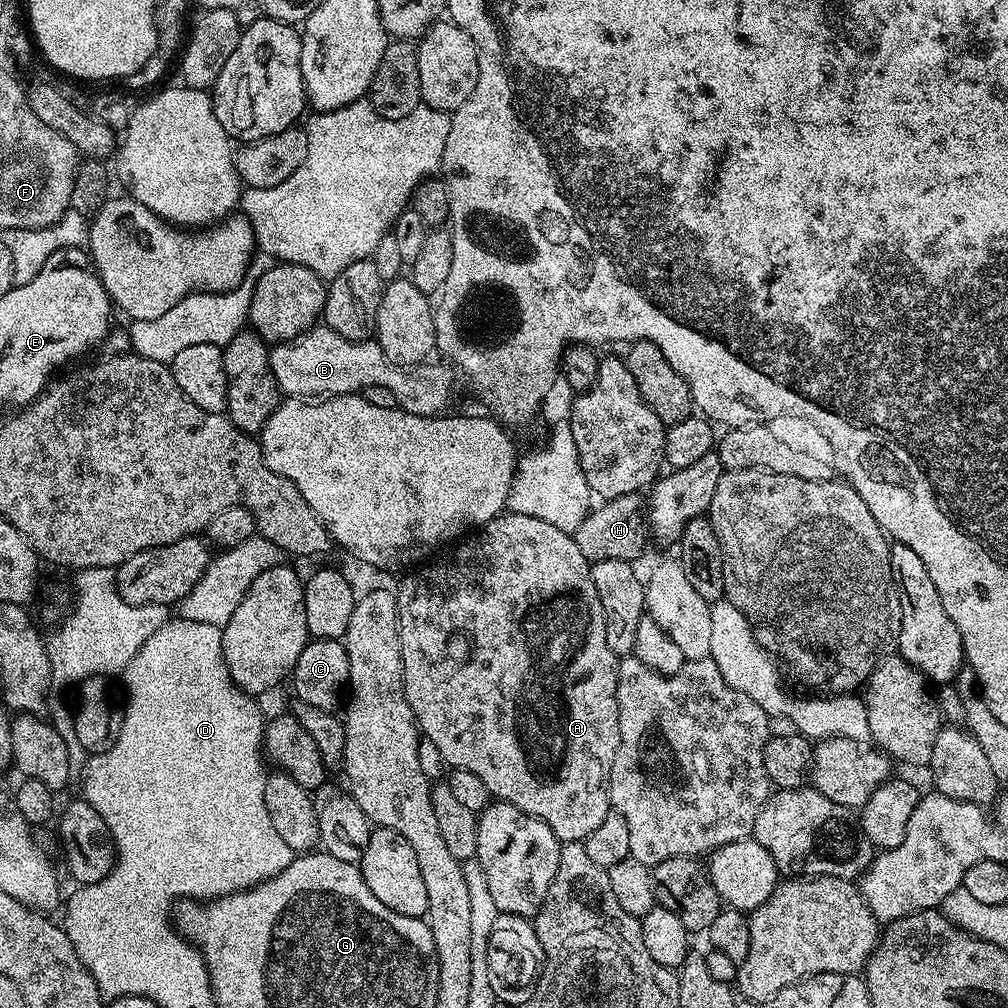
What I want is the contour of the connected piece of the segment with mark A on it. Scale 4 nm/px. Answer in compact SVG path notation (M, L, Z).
M510 511L495 516L467 538L461 539L456 546L449 556L441 560L433 559L428 562L433 564L425 563L420 566L425 568L417 572L409 571L409 576L401 582L400 588L395 589L396 617L400 619L404 693L406 702L410 702L416 727L423 739L438 746L438 754L442 754L449 769L470 770L470 774L475 774L484 783L489 797L502 804L518 806L518 810L546 822L546 826L550 826L550 830L554 830L556 837L563 843L582 842L594 834L594 829L610 810L608 779L620 741L616 697L618 658L610 646L606 646L606 618L598 590L594 590L592 564L584 557L582 550L578 550L575 535L558 530L558 526L550 526L550 522L542 522L542 518L530 518L530 514Z

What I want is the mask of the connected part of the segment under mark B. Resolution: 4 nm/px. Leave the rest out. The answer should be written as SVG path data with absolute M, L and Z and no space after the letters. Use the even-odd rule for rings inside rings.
M320 322L317 323L315 328L310 328L308 331L303 332L300 336L296 337L291 342L280 342L275 345L268 353L268 366L272 369L276 385L280 387L281 393L288 398L327 398L329 396L351 396L353 394L363 393L364 389L370 386L386 386L386 390L390 390L390 394L394 394L397 405L403 412L410 414L418 414L419 416L439 416L445 411L444 408L452 400L452 372L453 369L447 363L432 364L433 362L425 362L419 366L413 367L411 370L405 370L398 364L391 364L386 358L386 354L382 350L382 346L376 343L375 339L370 340L351 340L350 338L342 338L342 334L338 334L334 330L330 330L328 325Z

